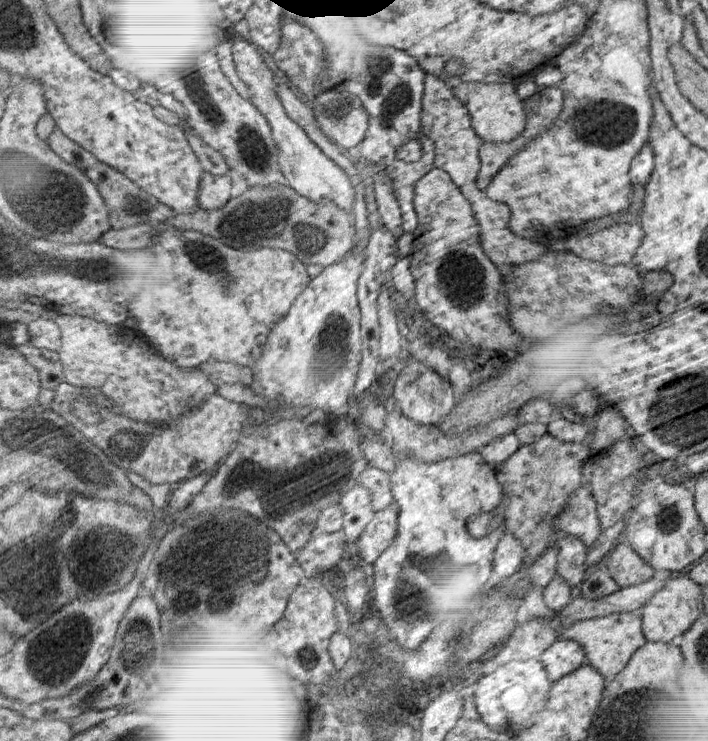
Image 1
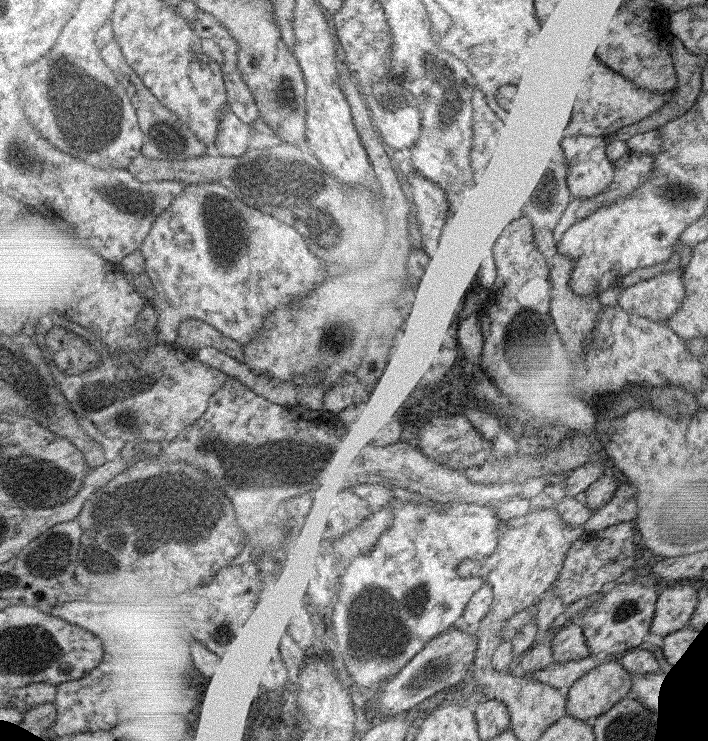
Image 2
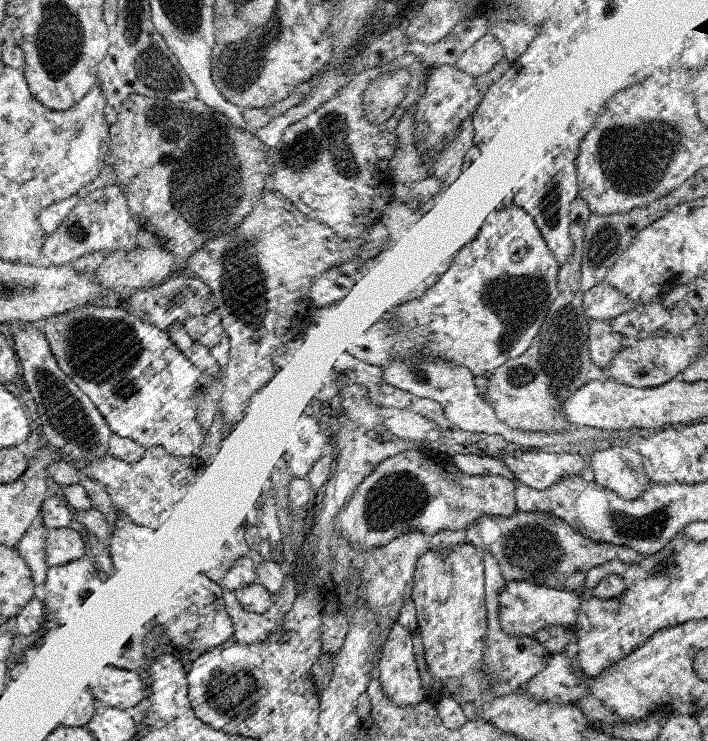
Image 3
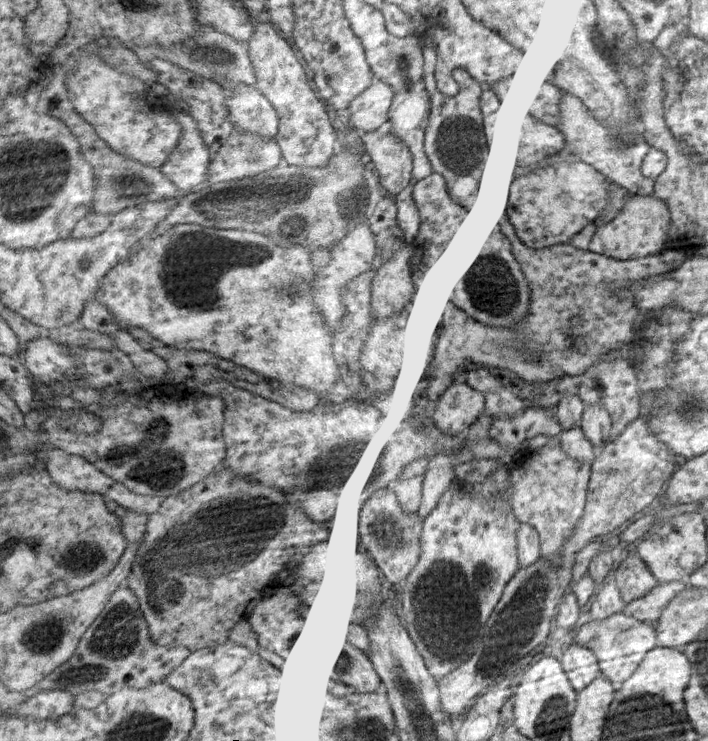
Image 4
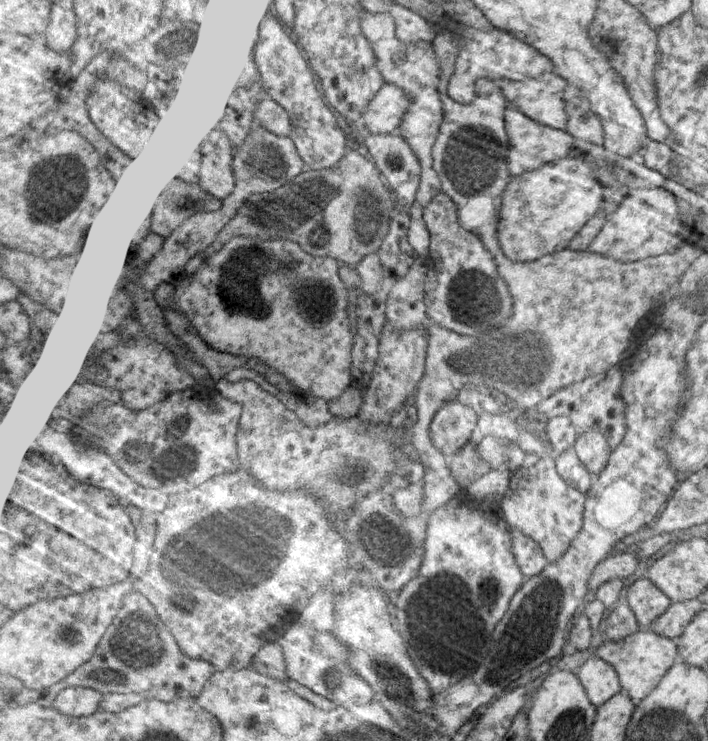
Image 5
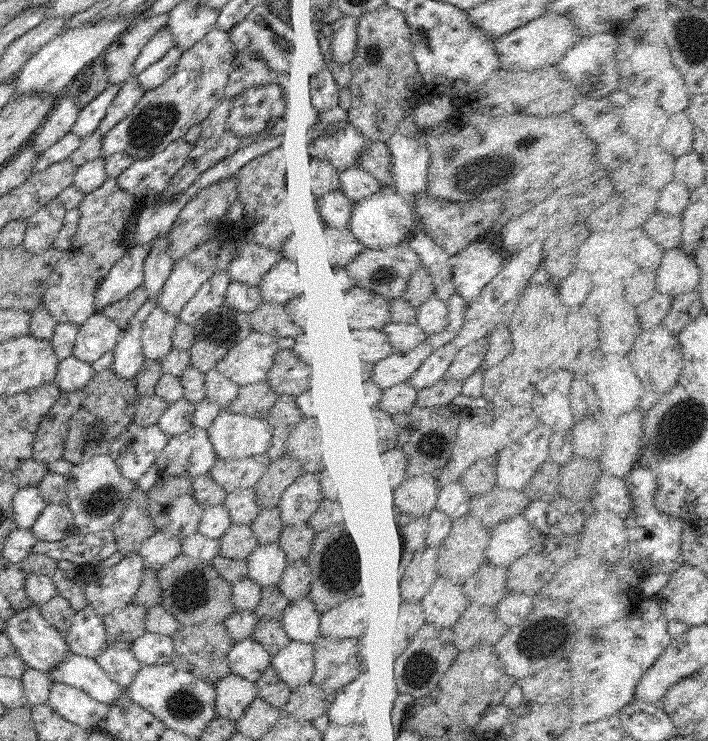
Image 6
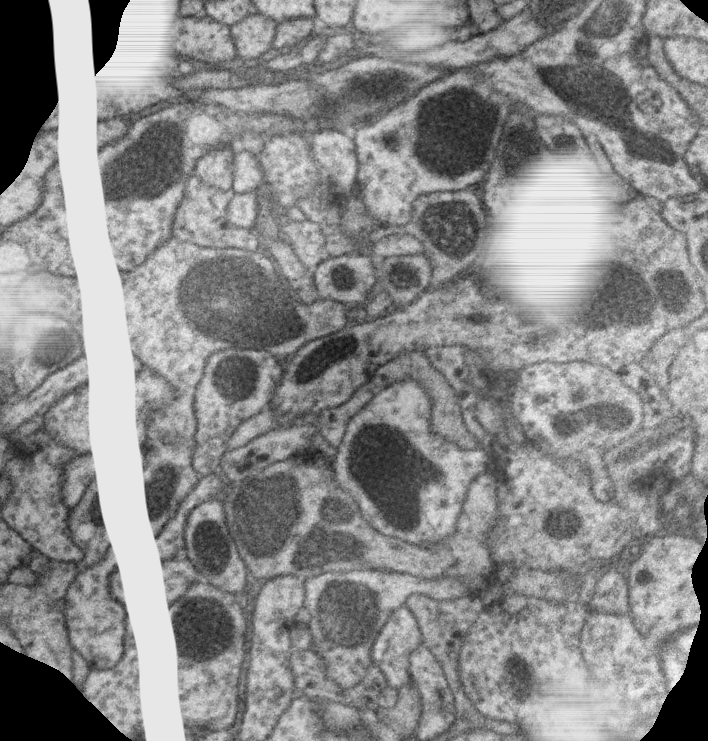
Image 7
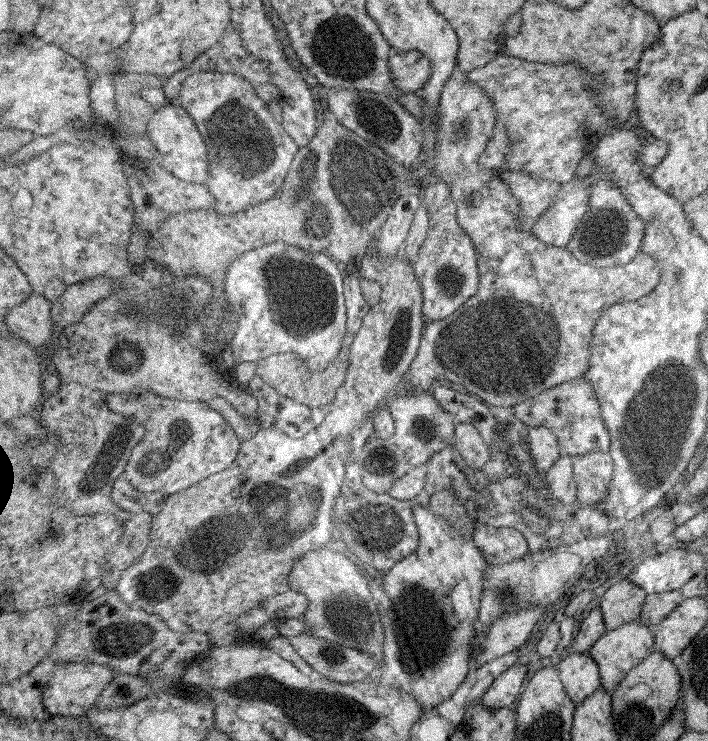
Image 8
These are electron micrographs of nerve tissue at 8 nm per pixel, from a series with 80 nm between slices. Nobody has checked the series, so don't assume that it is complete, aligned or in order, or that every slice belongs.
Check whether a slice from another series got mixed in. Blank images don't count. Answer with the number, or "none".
6

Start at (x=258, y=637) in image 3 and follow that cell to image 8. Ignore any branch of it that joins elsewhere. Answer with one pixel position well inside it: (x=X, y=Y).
(x=574, y=413)

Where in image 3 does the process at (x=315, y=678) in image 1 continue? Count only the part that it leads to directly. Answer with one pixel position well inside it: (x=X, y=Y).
(x=99, y=222)

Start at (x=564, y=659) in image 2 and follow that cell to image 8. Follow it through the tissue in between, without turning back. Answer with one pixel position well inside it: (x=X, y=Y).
(x=624, y=604)

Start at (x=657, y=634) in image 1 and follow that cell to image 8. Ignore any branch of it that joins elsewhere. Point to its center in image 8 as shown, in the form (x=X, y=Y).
(x=681, y=629)

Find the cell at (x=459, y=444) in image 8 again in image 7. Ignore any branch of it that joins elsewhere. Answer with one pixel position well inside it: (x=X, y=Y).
(x=305, y=237)

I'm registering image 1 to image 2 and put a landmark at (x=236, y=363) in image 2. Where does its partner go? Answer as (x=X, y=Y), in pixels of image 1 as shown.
(x=256, y=389)

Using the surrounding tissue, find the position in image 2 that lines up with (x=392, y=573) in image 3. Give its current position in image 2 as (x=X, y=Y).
(x=582, y=323)

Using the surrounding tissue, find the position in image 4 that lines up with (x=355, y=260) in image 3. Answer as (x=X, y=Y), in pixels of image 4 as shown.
(x=245, y=390)

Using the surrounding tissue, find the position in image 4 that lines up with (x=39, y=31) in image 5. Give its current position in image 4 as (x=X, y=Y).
(x=25, y=12)

